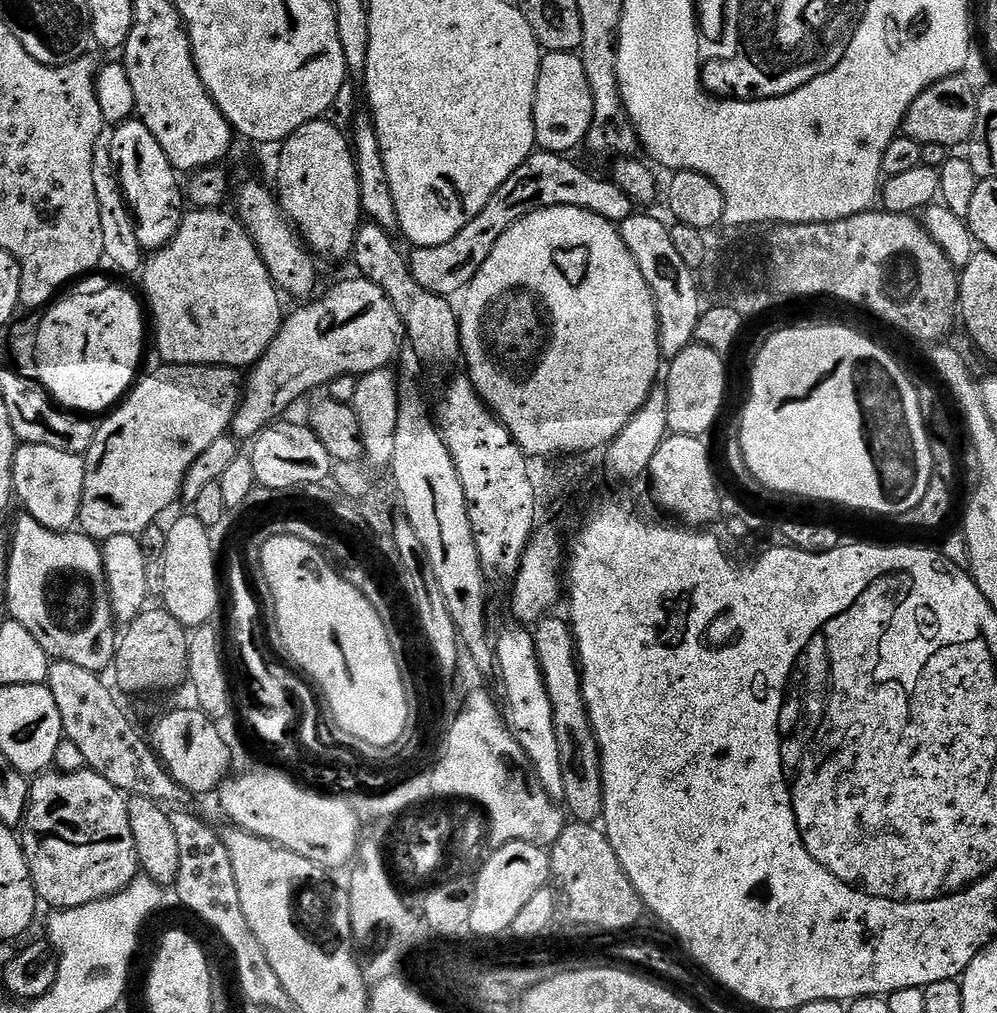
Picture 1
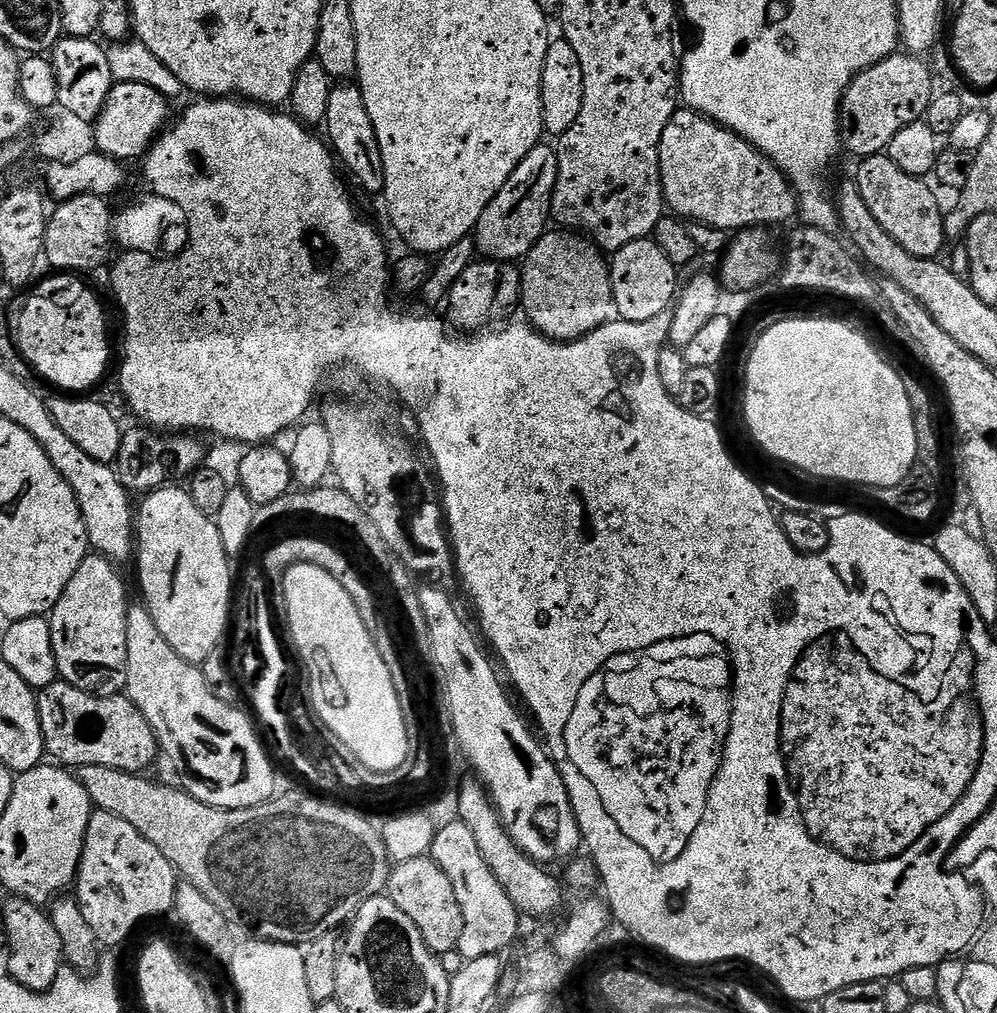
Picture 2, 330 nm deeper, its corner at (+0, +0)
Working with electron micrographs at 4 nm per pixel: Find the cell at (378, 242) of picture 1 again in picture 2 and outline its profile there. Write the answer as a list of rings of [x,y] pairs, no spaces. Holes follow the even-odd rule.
[[[340,82],[330,90],[330,103],[326,106],[323,127],[328,128],[326,140],[337,161],[352,171],[353,178],[366,191],[383,193],[382,149],[378,146],[378,134],[374,134],[374,122],[370,122],[370,110],[366,110],[366,98],[362,98],[359,83]]]

